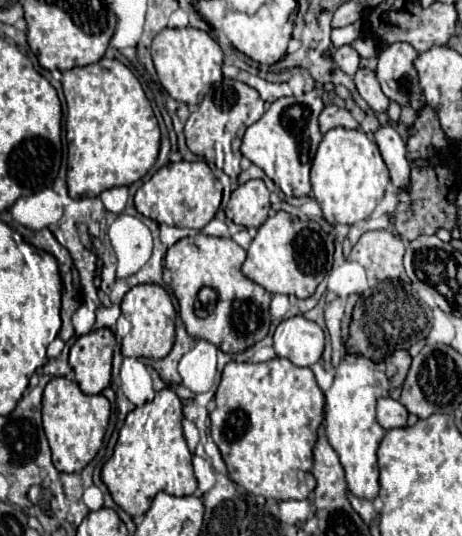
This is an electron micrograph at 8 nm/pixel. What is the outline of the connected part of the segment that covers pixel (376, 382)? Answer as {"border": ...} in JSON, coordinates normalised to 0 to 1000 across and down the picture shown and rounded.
{"border":[[[749,659],[727,688],[719,722],[701,733],[706,737],[706,815],[719,838],[732,845],[736,864],[745,871],[745,882],[753,882],[753,916],[771,927],[810,931],[818,924],[818,864],[814,864],[814,841],[823,823],[831,819],[835,804],[814,785],[814,752],[823,741],[844,741],[844,707],[835,696],[835,677],[810,677],[805,670],[771,659]]]}

